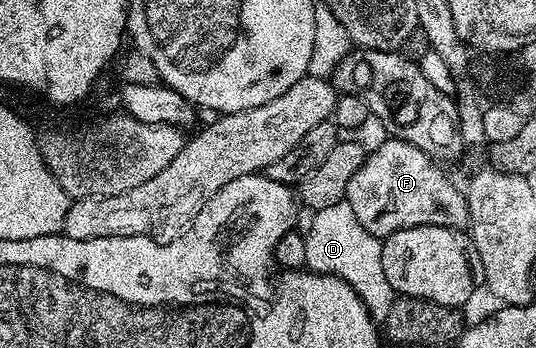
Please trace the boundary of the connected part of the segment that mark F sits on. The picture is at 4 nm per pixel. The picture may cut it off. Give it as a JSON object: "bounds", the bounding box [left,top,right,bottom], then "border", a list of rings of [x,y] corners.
{"bounds":[343,136,469,240],"border":[[[392,136],[384,140],[366,153],[359,172],[347,184],[343,200],[351,204],[359,224],[382,240],[388,234],[416,226],[468,227],[469,209],[464,193],[457,191],[456,184],[440,170],[442,167],[409,142]]]}

